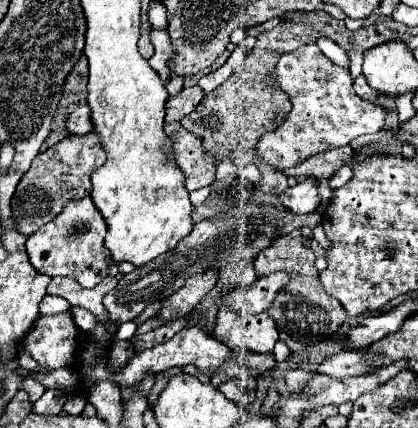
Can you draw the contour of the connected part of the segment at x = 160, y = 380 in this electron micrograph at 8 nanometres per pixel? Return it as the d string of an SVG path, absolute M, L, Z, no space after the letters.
M157 373L155 375L155 385L153 385L151 393L149 393L149 403L153 403L155 397L159 397L159 393L163 391L163 387L167 385L167 381L169 381L169 377L165 377L165 373Z

